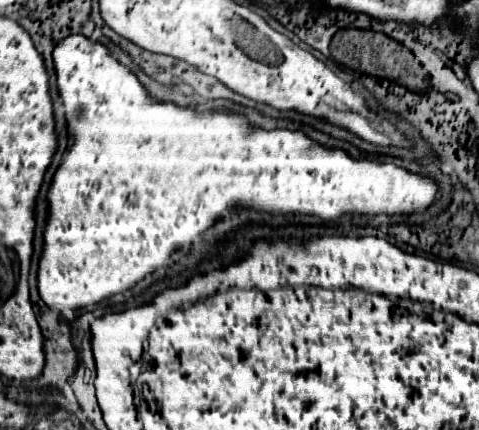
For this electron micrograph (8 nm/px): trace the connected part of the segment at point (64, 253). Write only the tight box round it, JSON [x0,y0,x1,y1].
[39,34,437,310]

